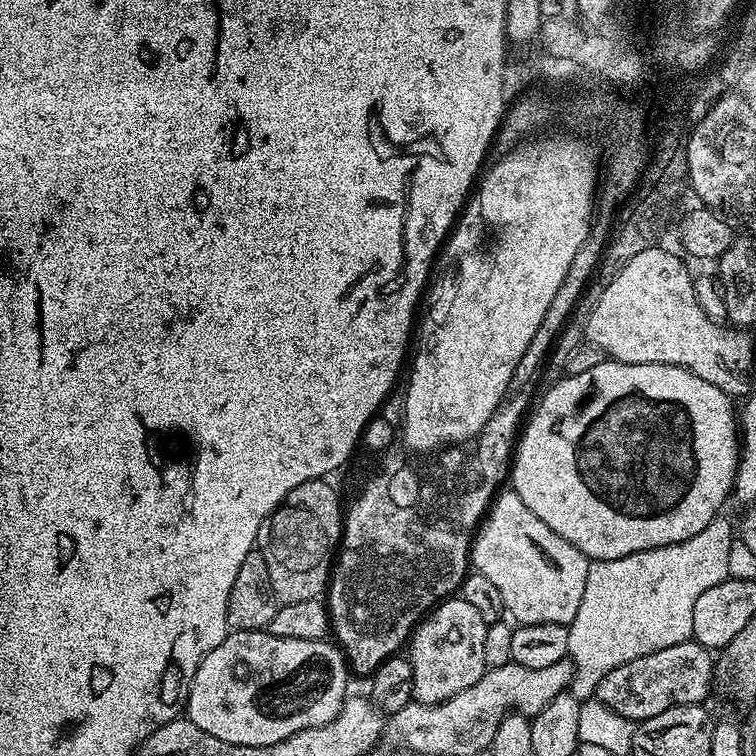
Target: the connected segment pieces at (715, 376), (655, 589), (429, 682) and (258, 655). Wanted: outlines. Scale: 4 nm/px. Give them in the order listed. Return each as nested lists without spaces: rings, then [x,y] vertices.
[[[653,246],[642,250],[638,254],[634,254],[634,258],[630,258],[630,262],[626,262],[626,266],[622,266],[622,270],[618,270],[616,277],[604,287],[598,302],[594,306],[594,310],[588,316],[588,325],[584,331],[587,343],[601,348],[605,357],[620,360],[623,364],[673,364],[679,368],[686,369],[688,372],[693,372],[698,378],[702,378],[702,382],[710,382],[710,386],[718,386],[718,390],[722,390],[730,398],[747,396],[754,388],[752,376],[748,373],[752,368],[752,340],[744,333],[747,331],[741,330],[736,326],[725,326],[723,323],[706,318],[702,306],[698,306],[698,298],[692,285],[693,273],[691,271],[688,273],[687,266],[674,253],[667,252],[666,249],[660,247]]]
[[[715,516],[706,530],[694,534],[694,538],[686,542],[642,550],[626,558],[589,563],[586,590],[582,594],[578,614],[574,614],[571,624],[567,625],[568,656],[575,667],[575,676],[570,685],[574,699],[581,702],[593,699],[598,682],[602,682],[602,678],[610,674],[614,666],[622,666],[622,662],[634,662],[634,658],[642,658],[646,654],[666,650],[666,646],[678,646],[678,642],[692,639],[694,602],[698,602],[698,594],[729,579],[728,567],[734,537],[732,524],[726,516]]]
[[[463,598],[444,599],[427,614],[411,635],[406,648],[414,670],[412,695],[417,704],[441,704],[454,694],[462,694],[466,686],[474,686],[486,669],[485,643],[489,624]]]
[[[232,630],[229,631],[228,637],[224,641],[218,646],[214,646],[214,650],[210,650],[210,654],[206,654],[202,658],[192,679],[192,684],[188,688],[186,718],[190,722],[194,722],[194,726],[206,730],[206,734],[214,734],[214,738],[222,738],[222,742],[234,742],[238,746],[270,746],[270,742],[282,742],[282,738],[290,738],[290,734],[298,734],[298,730],[310,726],[322,726],[326,722],[330,722],[330,718],[338,715],[350,692],[348,676],[350,677],[350,667],[345,659],[345,653],[331,639],[278,638],[267,630],[246,630],[245,632]]]

